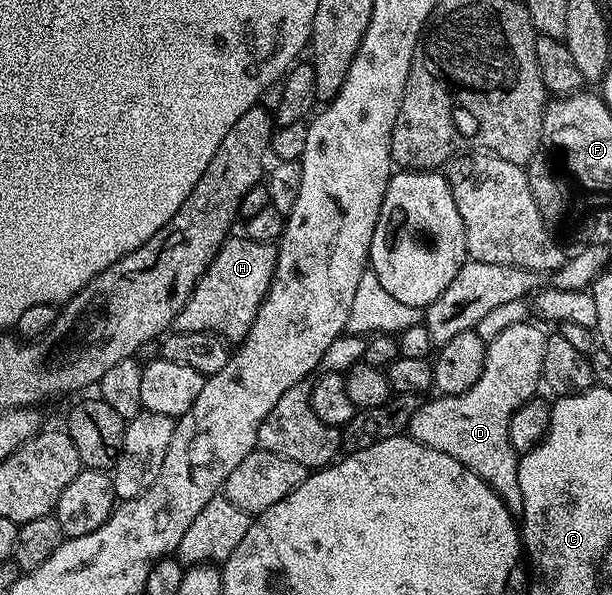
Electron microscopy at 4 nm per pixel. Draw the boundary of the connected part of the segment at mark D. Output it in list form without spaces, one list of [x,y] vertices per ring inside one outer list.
[[[532,321],[502,329],[488,343],[484,372],[475,385],[461,395],[440,395],[429,403],[421,402],[407,429],[407,434],[422,445],[438,449],[438,453],[446,453],[478,473],[513,513],[523,512],[524,506],[516,472],[518,453],[510,445],[510,417],[537,394],[536,386],[541,386],[545,338],[545,332],[540,332]]]

